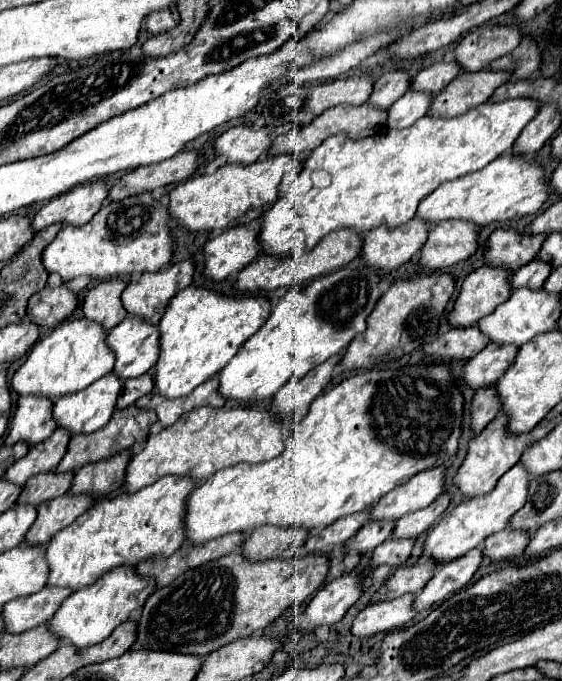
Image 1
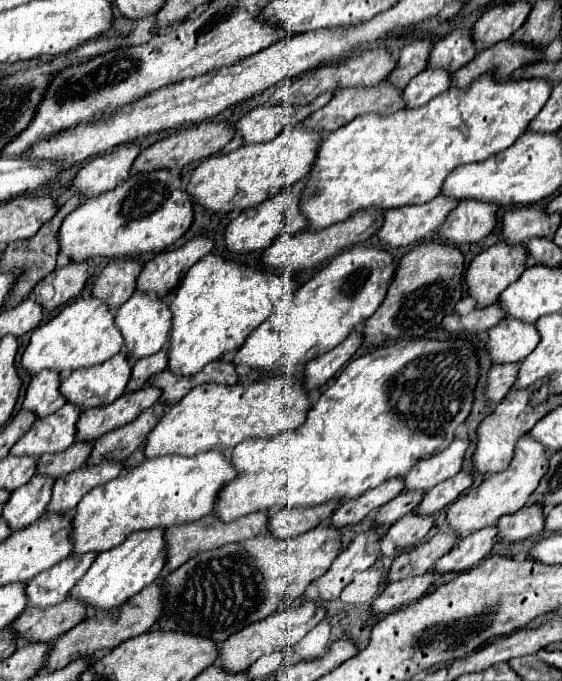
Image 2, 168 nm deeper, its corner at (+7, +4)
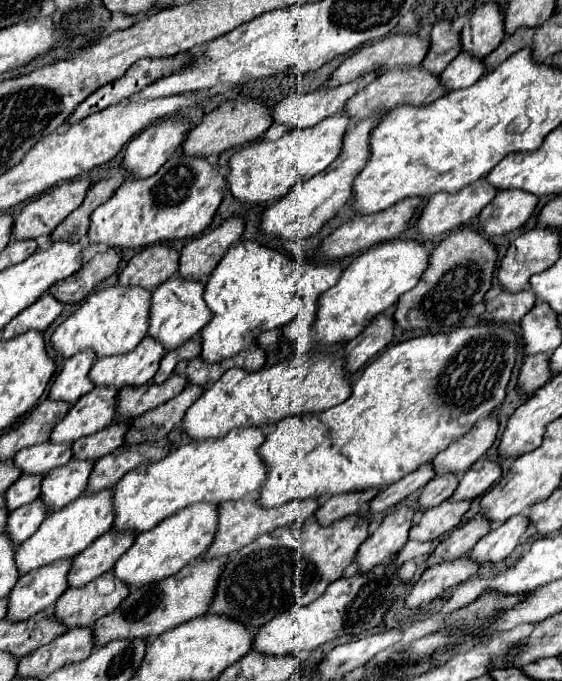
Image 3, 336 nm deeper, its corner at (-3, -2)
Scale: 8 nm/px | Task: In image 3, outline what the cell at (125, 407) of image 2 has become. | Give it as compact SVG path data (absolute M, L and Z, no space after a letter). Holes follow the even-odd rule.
M172 375L162 385L156 383L144 383L138 387L124 387L118 393L118 415L122 419L136 419L144 411L154 409L168 399L182 393L182 389L188 385L188 379L184 375Z

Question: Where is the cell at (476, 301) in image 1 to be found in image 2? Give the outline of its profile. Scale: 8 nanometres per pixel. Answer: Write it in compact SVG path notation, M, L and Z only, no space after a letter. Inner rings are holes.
M500 241L472 259L466 271L466 287L468 287L468 295L476 301L476 309L484 309L492 305L500 297L500 293L522 275L522 271L526 269L526 257L528 255L522 245L508 247L506 243Z

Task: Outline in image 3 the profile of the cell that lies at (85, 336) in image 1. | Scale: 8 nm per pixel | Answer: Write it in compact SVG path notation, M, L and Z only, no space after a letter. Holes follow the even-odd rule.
M108 285L92 295L88 295L78 309L54 331L52 347L64 357L72 357L82 349L94 349L98 357L122 355L132 351L148 333L148 317L150 317L150 297L152 291L144 287L122 287Z

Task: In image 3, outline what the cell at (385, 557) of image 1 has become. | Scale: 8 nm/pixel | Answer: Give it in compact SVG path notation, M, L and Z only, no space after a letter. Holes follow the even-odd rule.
M444 501L432 509L426 509L420 521L410 529L410 539L434 541L452 531L470 509L470 503L472 501Z

